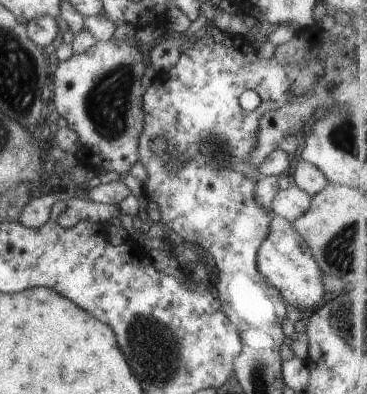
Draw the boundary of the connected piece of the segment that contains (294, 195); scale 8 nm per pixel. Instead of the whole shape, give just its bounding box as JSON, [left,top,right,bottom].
[270,186,311,222]

